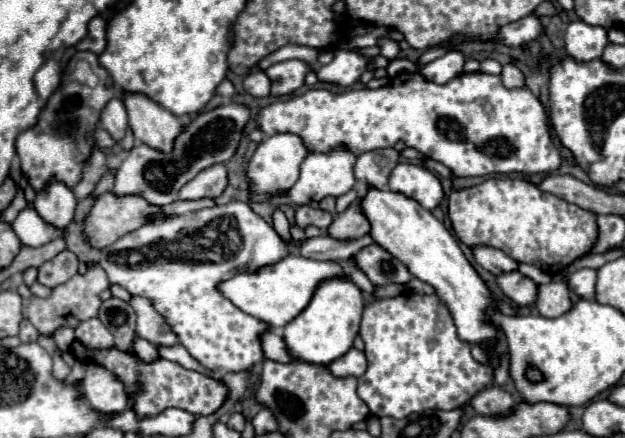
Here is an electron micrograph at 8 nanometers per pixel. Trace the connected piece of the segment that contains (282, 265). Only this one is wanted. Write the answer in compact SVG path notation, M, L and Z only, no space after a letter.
M288 254L284 256L284 260L278 260L276 264L256 268L256 272L238 272L230 280L220 282L218 292L226 296L242 312L270 324L272 328L284 328L308 306L316 286L322 280L334 276L344 276L342 268L336 262L318 262L304 258L300 254Z

